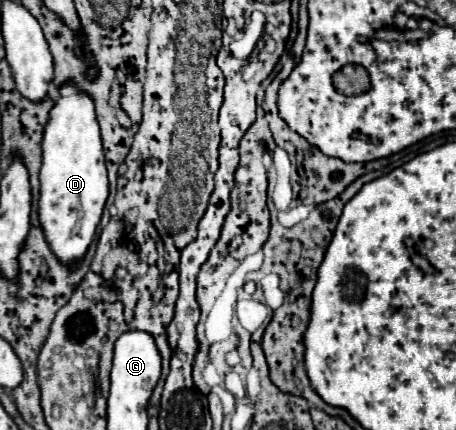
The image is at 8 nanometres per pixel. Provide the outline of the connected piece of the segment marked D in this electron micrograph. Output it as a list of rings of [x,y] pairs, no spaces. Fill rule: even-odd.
[[[64,84],[50,112],[42,140],[44,160],[40,170],[38,216],[48,246],[60,264],[76,266],[94,240],[96,226],[108,198],[108,178],[94,102],[74,84]]]

